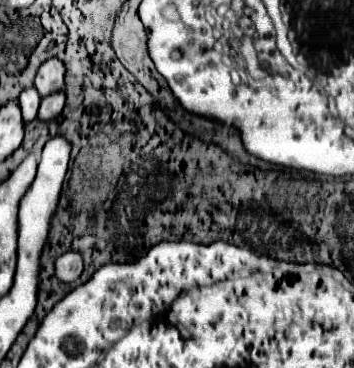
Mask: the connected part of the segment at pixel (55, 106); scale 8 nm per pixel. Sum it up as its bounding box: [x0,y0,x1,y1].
[39,91,65,121]

